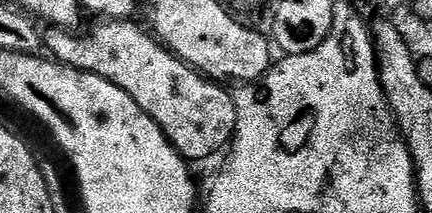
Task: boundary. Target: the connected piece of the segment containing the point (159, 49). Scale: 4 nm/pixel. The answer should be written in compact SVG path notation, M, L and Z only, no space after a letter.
M100 19L99 24L91 28L88 36L78 36L80 33L65 28L48 27L42 33L43 42L48 52L58 63L67 64L70 68L80 68L83 72L92 72L125 90L157 126L170 138L171 145L183 155L184 160L207 160L214 152L222 153L230 145L235 135L235 123L237 122L237 110L235 98L230 91L226 92L222 83L205 77L190 68L183 60L179 60L146 27L135 24L134 19L109 20Z

